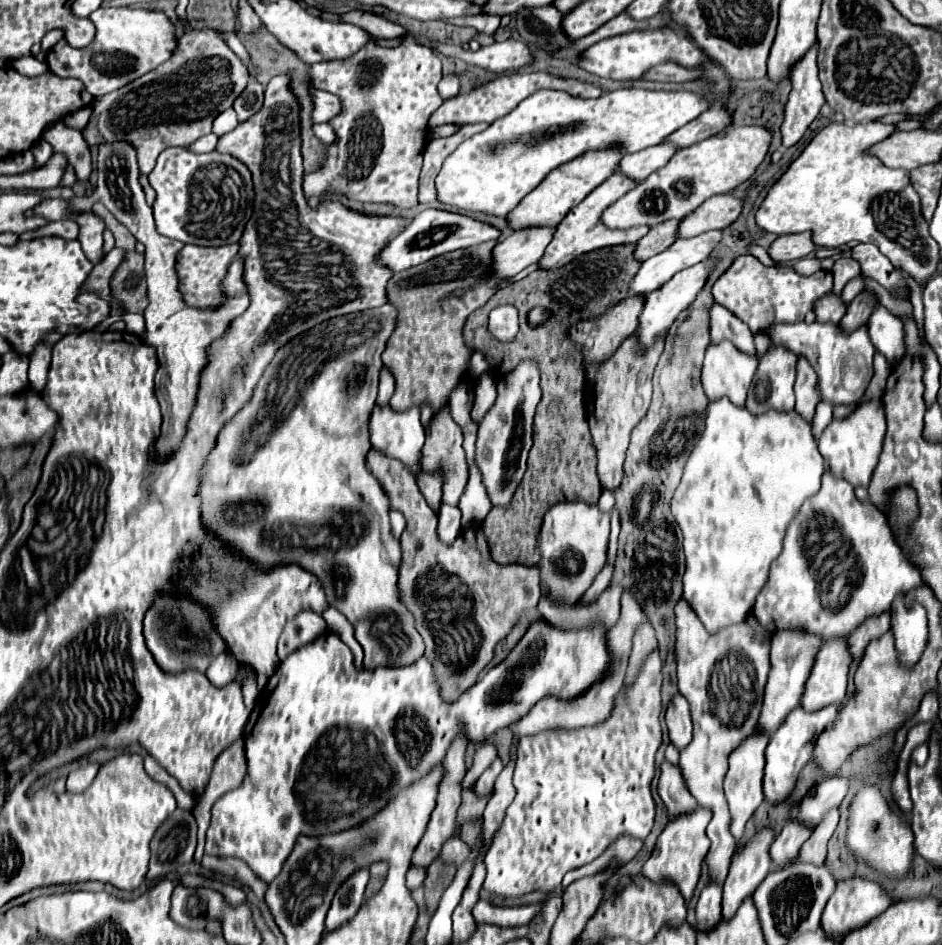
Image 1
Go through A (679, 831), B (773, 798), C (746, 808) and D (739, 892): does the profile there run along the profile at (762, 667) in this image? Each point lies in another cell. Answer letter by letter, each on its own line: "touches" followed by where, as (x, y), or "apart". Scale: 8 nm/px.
A: touches (707, 827)
B: apart
C: touches (727, 771)
D: touches (728, 869)

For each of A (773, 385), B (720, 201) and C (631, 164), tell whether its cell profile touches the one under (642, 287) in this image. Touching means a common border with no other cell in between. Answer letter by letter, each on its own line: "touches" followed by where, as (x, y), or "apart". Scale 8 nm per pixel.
A: apart
B: touches (698, 234)
C: apart

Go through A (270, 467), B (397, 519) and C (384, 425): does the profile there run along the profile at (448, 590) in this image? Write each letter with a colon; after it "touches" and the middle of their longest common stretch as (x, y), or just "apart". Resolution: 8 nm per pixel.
A: touches (403, 603)
B: touches (403, 518)
C: touches (397, 462)

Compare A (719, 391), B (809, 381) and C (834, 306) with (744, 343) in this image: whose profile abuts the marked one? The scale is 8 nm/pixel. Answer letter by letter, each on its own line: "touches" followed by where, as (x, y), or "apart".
A: touches (734, 345)
B: apart
C: apart

